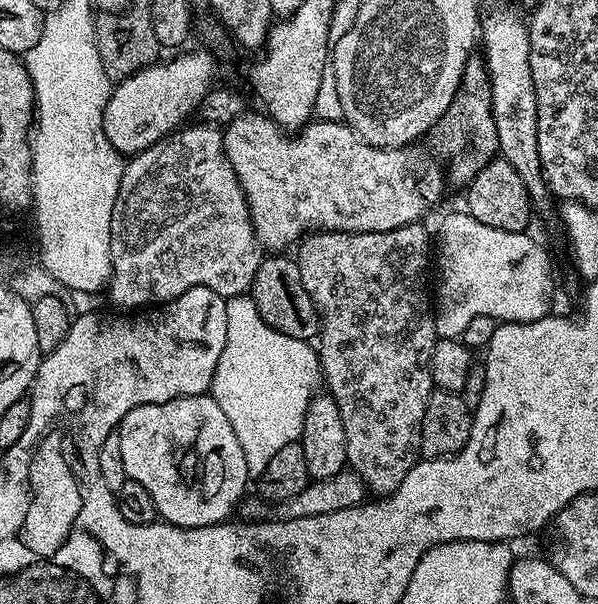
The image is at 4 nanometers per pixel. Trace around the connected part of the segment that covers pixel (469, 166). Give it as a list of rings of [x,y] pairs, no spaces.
[[[472,54],[464,66],[464,77],[460,88],[452,99],[452,104],[444,111],[444,116],[435,124],[436,148],[452,160],[452,169],[446,176],[460,186],[466,186],[486,166],[489,160],[498,156],[498,130],[492,117],[492,87],[488,81],[488,70],[479,55]]]

